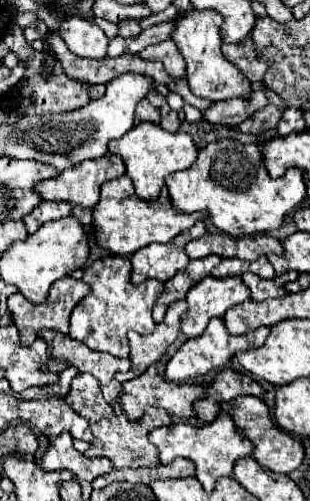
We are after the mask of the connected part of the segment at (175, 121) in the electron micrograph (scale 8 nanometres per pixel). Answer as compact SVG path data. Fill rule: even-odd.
M163 105L161 109L159 109L159 113L161 113L161 127L165 129L165 131L169 131L169 133L177 133L179 131L179 125L181 125L181 121L179 121L179 117L177 117L177 111L173 111L169 105Z

